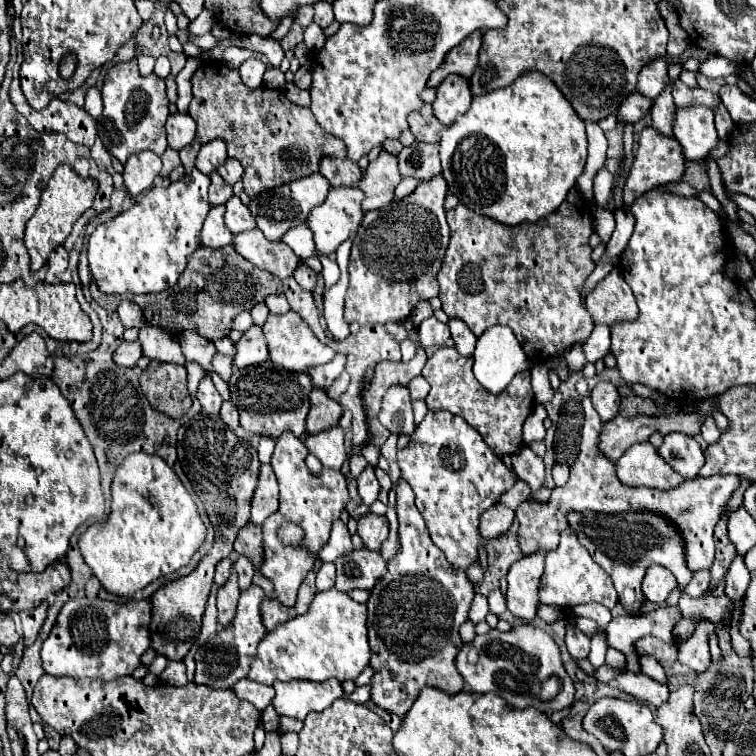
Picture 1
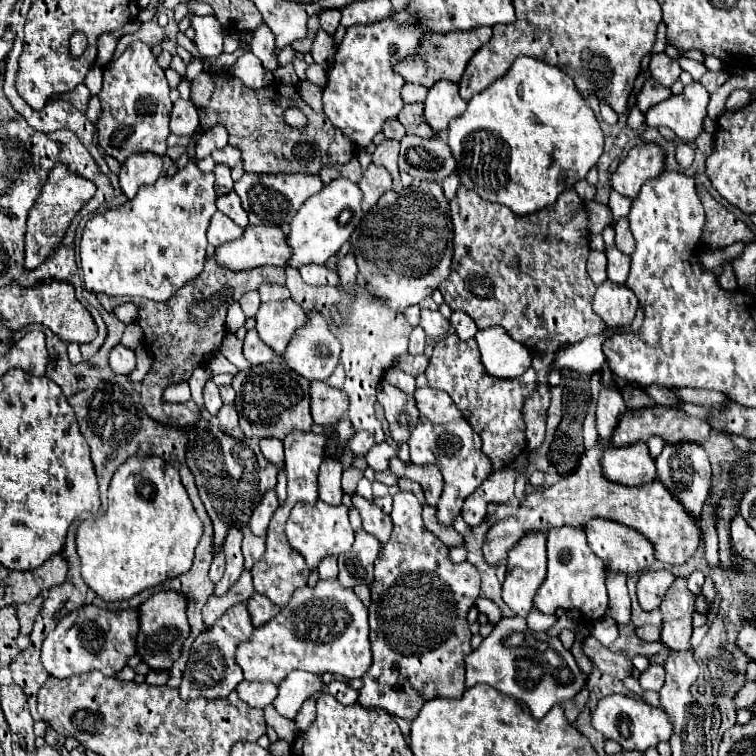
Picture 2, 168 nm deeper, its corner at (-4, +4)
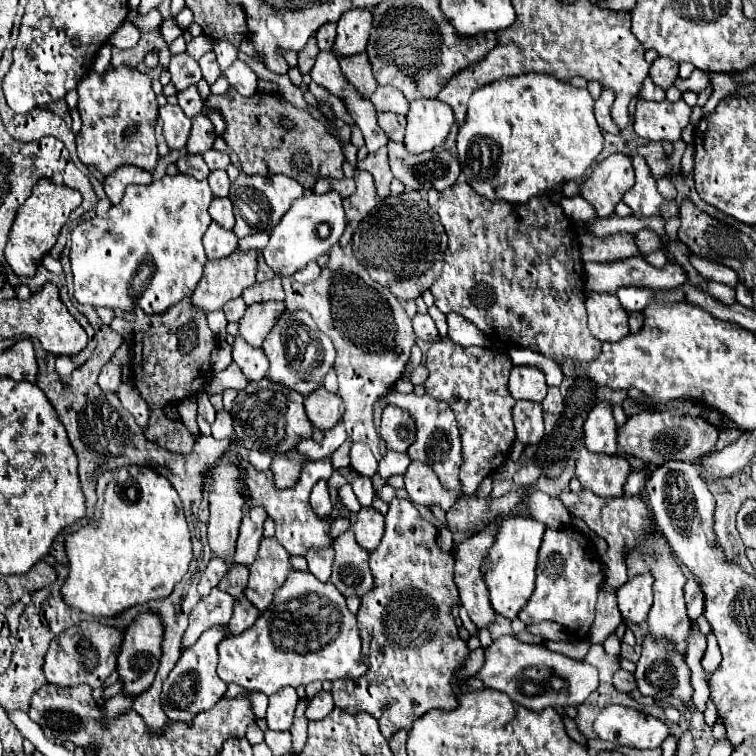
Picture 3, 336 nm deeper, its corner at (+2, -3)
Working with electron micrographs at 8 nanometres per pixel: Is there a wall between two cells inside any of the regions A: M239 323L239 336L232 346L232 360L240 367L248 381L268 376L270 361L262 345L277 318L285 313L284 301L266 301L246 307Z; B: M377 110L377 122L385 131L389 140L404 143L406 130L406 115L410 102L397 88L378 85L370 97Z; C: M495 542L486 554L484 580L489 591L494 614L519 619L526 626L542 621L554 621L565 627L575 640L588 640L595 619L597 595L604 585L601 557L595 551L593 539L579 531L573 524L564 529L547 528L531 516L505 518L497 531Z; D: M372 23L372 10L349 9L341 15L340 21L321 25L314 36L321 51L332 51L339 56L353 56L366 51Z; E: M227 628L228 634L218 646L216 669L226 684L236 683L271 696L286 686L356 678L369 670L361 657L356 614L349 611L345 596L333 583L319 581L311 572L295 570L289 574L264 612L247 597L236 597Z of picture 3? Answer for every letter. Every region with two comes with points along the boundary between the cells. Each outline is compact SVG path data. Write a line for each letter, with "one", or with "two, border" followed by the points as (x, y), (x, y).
A: two, border (239, 336), (252, 346), (261, 348)
B: two, border (378, 112), (393, 111), (405, 115)
C: two, border (546, 529), (542, 534), (538, 548), (534, 588), (518, 615)
D: two, border (336, 23), (335, 37), (332, 50)
E: two, border (261, 612), (252, 625), (243, 632), (228, 634)

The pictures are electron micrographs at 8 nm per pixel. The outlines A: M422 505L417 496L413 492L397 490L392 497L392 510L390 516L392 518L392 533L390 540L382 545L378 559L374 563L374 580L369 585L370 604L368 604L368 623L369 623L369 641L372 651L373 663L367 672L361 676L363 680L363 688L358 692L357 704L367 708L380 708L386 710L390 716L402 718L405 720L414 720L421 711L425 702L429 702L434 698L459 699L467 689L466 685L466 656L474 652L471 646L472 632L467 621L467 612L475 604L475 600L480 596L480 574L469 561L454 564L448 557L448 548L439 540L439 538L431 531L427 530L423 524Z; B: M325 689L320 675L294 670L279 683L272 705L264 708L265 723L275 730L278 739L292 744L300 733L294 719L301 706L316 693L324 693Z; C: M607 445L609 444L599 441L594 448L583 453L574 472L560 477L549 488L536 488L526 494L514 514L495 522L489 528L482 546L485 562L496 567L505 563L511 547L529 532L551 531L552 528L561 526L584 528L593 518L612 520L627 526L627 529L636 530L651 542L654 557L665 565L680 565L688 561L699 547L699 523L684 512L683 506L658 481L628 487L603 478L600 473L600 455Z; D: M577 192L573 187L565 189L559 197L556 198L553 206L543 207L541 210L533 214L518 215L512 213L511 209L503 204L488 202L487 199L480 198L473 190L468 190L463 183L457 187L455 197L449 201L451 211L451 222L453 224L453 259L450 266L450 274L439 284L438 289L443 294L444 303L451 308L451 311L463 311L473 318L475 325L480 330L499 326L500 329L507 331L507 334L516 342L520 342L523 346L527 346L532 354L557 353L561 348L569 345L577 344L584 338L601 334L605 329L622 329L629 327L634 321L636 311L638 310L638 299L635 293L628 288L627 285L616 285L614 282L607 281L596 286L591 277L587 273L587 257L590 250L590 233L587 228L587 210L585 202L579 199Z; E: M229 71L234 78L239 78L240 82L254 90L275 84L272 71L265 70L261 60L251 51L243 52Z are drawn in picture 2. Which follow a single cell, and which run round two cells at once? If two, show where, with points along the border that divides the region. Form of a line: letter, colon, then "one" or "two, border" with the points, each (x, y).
A: one
B: two, border (272, 704), (279, 713), (293, 720)
C: one
D: two, border (596, 286), (591, 299), (591, 306), (608, 328)
E: one

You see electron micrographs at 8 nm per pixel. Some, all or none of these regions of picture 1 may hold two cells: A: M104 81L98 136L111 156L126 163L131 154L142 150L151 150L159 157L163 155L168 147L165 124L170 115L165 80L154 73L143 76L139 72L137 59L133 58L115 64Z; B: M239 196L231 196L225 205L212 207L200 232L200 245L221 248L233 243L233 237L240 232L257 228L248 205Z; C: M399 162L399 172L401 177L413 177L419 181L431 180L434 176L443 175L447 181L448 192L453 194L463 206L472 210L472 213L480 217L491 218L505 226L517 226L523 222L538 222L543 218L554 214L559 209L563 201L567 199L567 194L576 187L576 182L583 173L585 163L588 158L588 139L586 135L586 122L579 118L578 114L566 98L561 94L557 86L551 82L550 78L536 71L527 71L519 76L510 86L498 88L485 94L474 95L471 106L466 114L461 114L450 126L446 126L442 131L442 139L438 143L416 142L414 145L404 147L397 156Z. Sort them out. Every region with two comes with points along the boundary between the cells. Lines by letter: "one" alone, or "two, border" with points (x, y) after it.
A: one
B: two, border (224, 205), (224, 225), (233, 236)
C: two, border (438, 143), (438, 155), (442, 174)

